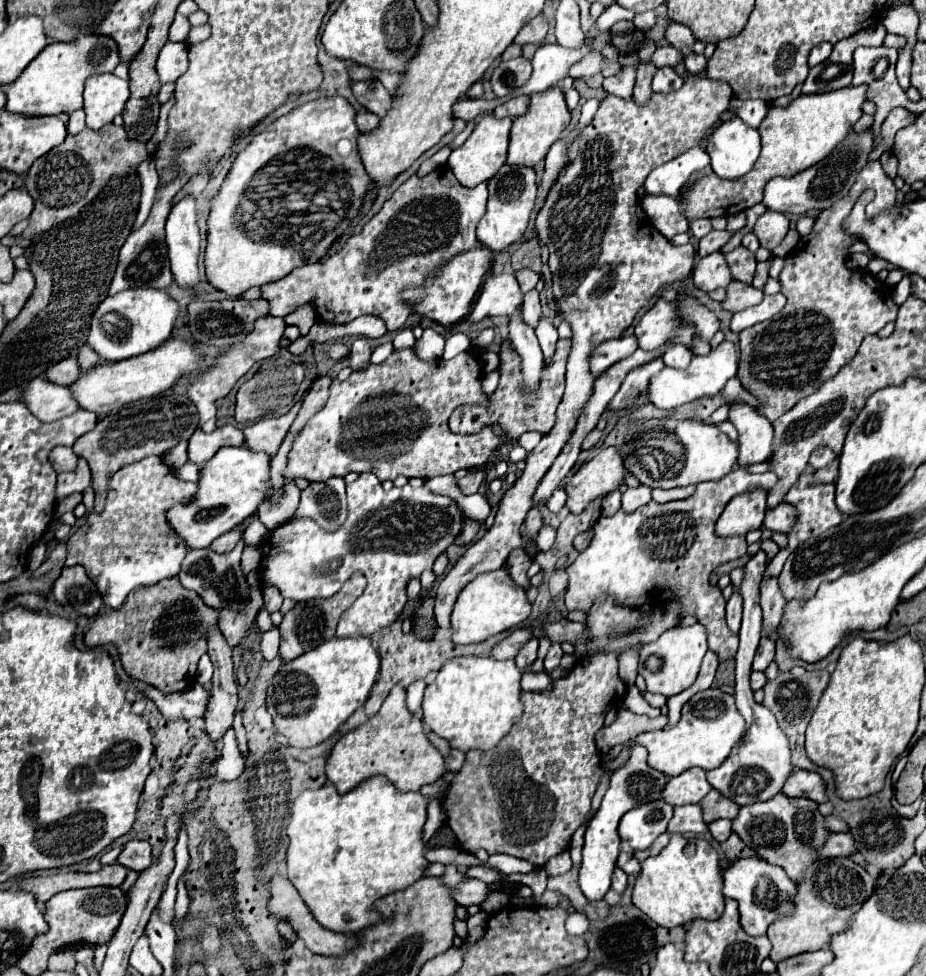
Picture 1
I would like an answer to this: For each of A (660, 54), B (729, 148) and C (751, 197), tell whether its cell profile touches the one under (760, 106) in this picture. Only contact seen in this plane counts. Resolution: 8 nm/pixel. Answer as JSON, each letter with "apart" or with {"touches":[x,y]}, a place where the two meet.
{"A":"apart","B":{"touches":[746,123]},"C":{"touches":[765,117]}}

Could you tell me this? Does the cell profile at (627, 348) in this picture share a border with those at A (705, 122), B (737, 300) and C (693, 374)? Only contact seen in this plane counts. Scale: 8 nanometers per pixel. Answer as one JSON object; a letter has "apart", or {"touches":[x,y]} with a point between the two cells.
{"A":{"touches":[592,352]},"B":"apart","C":"apart"}

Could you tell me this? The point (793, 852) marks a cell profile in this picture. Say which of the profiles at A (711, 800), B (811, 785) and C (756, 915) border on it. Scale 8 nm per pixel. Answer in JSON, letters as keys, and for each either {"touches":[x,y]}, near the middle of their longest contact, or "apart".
{"A":{"touches":[737,815]},"B":{"touches":[800,796]},"C":{"touches":[777,866]}}

